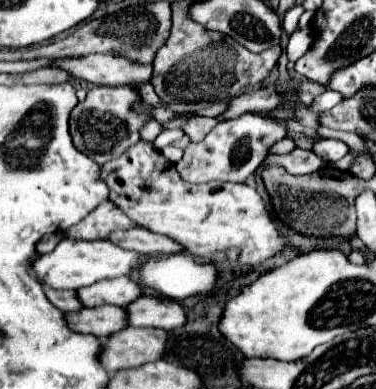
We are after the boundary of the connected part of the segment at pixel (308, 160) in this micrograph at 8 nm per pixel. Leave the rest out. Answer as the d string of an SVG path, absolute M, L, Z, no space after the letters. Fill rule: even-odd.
M293 149L287 155L269 155L260 167L263 168L265 165L281 165L291 175L305 175L305 173L313 173L315 169L321 169L325 163L319 161L319 157L315 157L311 151Z

